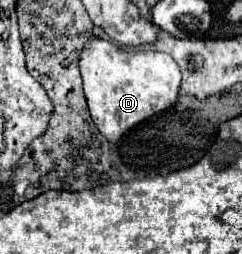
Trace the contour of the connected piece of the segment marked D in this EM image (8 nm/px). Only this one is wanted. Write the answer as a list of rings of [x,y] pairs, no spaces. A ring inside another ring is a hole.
[[[92,38],[86,44],[86,50],[80,54],[80,72],[92,120],[112,144],[136,124],[172,108],[180,92],[180,68],[172,56],[162,52],[124,50],[108,40]]]

